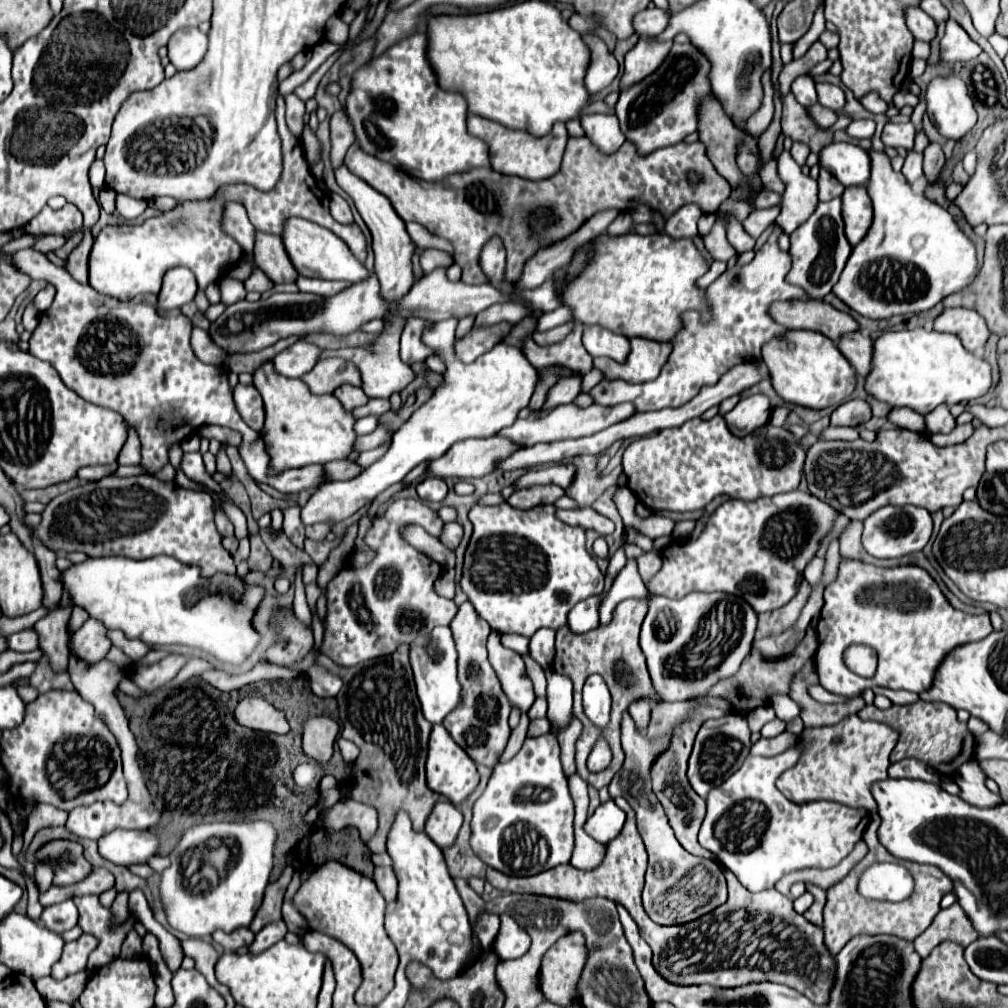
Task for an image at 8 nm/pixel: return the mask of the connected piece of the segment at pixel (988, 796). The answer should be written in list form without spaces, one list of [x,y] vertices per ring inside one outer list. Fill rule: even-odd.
[[[973,759],[970,764],[962,765],[958,771],[960,781],[955,781],[959,785],[960,797],[976,808],[994,808],[1002,802],[999,794],[993,793],[986,787],[982,776],[982,770],[978,768],[977,759]]]

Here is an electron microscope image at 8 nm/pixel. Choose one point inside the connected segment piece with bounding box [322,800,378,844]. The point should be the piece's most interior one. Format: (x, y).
(350, 813)

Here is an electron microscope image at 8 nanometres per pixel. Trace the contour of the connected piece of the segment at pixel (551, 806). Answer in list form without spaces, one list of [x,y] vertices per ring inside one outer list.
[[[548,732],[548,734],[538,736],[538,738],[526,738],[524,746],[520,748],[520,752],[512,760],[500,762],[500,764],[494,766],[492,776],[488,780],[488,786],[486,786],[484,794],[474,804],[470,846],[474,848],[474,852],[478,852],[478,858],[482,862],[486,862],[490,868],[494,868],[494,870],[498,870],[502,874],[510,874],[510,876],[534,876],[534,874],[540,874],[540,872],[550,870],[554,866],[560,866],[560,864],[568,864],[570,862],[570,856],[574,852],[574,828],[572,828],[572,822],[574,822],[574,804],[572,804],[572,798],[570,798],[570,792],[568,792],[568,778],[566,778],[566,774],[562,770],[562,764],[560,764],[560,746],[558,746],[556,734],[554,732]]]

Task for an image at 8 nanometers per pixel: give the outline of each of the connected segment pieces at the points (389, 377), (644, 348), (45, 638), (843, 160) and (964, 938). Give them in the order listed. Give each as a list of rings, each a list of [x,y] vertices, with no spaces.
[[[388,316],[388,326],[386,330],[380,334],[380,338],[376,340],[374,346],[370,348],[342,348],[342,350],[322,350],[318,360],[324,358],[344,358],[350,360],[362,374],[362,390],[366,392],[366,396],[370,398],[390,398],[392,392],[400,392],[406,384],[410,384],[414,380],[414,372],[408,364],[404,364],[400,360],[398,354],[398,342],[400,342],[400,334],[402,328],[406,324],[404,318],[396,318],[396,316]]]
[[[630,340],[632,350],[626,362],[612,358],[594,358],[594,368],[604,374],[604,380],[648,382],[654,380],[672,352],[672,344],[652,340]]]
[[[72,608],[50,610],[50,614],[34,624],[38,634],[38,648],[50,660],[54,672],[64,672],[68,666],[68,640],[66,640],[66,624]]]
[[[832,142],[820,152],[820,164],[828,168],[846,188],[866,186],[870,180],[870,154],[848,142]]]
[[[956,902],[950,908],[940,910],[936,914],[934,922],[914,940],[914,948],[922,958],[926,958],[938,944],[942,944],[946,940],[956,942],[966,948],[976,938],[978,938],[978,934],[974,934],[974,928],[972,928],[968,916]]]

